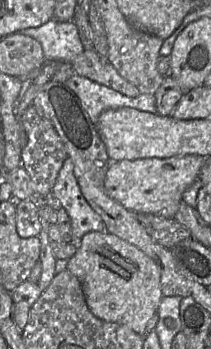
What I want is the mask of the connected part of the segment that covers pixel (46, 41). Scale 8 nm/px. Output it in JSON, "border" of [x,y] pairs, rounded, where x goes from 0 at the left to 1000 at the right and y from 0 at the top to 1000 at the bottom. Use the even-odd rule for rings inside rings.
{"border":[[[246,52],[185,77],[85,89],[180,115],[213,172],[341,178],[398,149],[365,72],[346,60],[294,63]]]}

